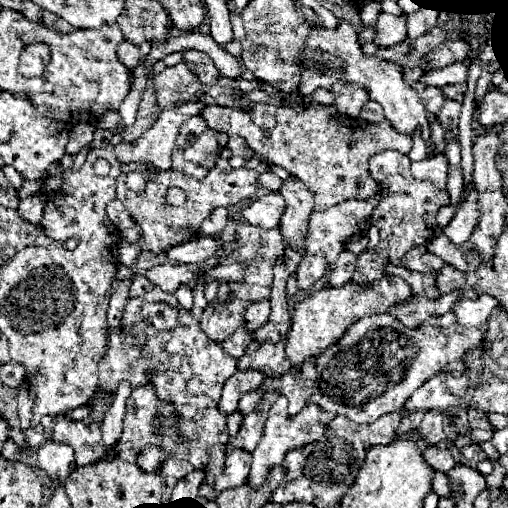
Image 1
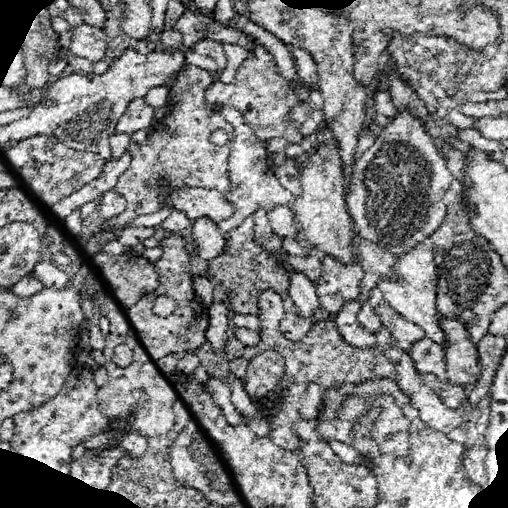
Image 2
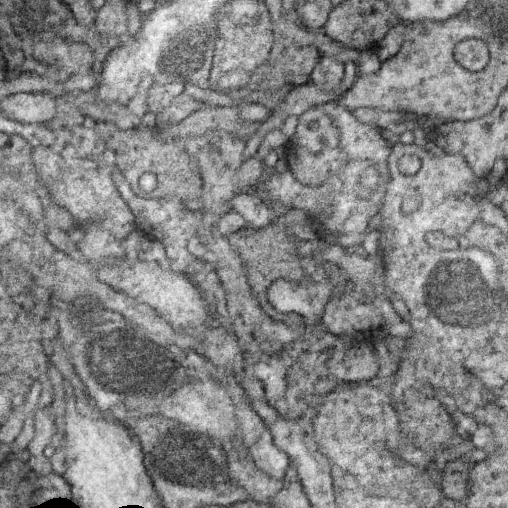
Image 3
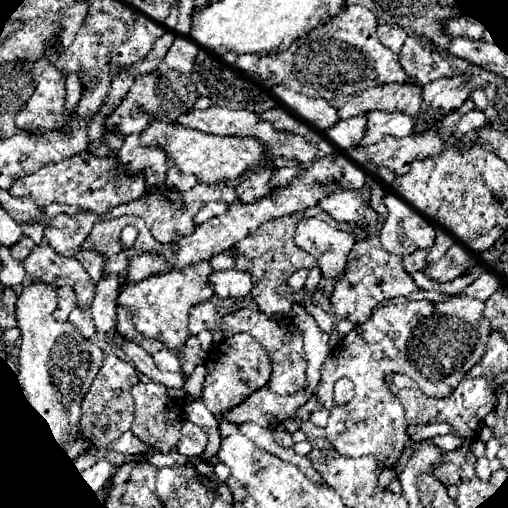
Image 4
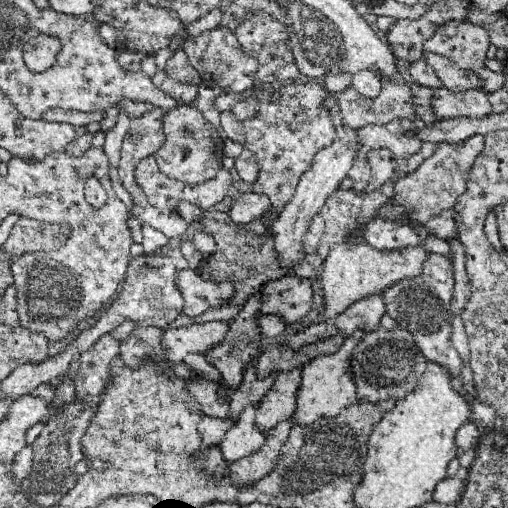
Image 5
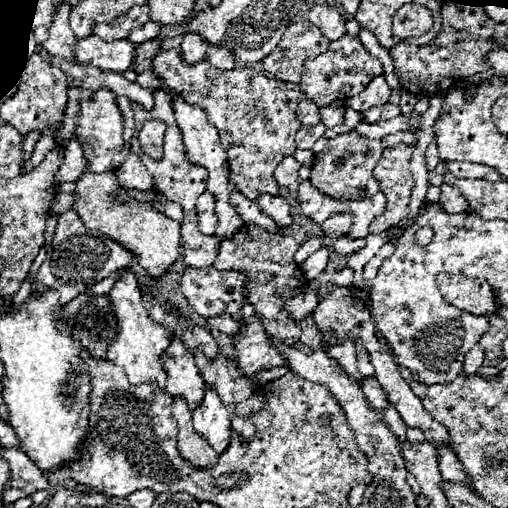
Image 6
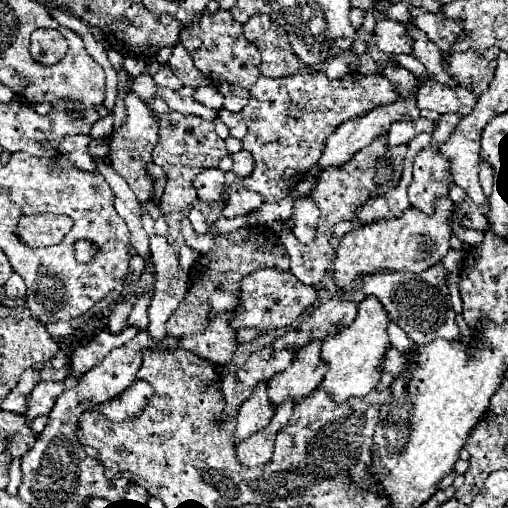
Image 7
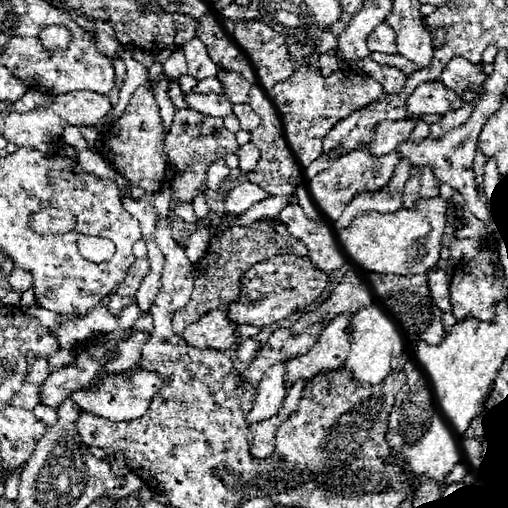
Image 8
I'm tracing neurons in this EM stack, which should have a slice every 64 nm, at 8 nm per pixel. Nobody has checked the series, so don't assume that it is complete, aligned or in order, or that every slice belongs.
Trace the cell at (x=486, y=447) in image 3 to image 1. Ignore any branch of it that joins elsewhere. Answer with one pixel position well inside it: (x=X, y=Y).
(x=0, y=436)

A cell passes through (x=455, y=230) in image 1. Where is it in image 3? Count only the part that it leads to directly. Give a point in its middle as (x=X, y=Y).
(x=59, y=241)

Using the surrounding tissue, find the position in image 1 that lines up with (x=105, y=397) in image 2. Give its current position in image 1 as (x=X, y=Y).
(x=54, y=165)

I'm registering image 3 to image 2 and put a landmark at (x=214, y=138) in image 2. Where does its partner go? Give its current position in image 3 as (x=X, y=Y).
(x=151, y=178)

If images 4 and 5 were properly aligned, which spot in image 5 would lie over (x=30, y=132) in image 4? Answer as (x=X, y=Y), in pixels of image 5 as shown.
(x=502, y=193)

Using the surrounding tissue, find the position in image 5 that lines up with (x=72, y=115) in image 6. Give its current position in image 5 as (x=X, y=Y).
(x=466, y=170)

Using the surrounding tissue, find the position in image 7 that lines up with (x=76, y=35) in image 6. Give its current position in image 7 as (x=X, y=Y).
(x=484, y=92)

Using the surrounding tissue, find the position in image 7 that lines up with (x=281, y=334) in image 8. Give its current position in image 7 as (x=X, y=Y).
(x=269, y=342)

